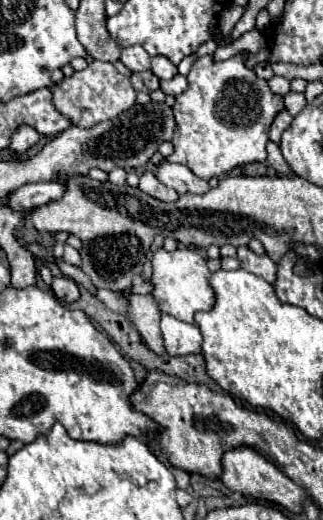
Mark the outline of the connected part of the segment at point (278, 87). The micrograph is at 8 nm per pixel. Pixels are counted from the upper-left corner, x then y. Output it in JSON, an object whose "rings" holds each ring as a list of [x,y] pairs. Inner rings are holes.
{"rings":[[[277,75],[273,79],[269,79],[269,87],[277,95],[287,95],[291,91],[291,83],[285,77],[277,77]]]}

